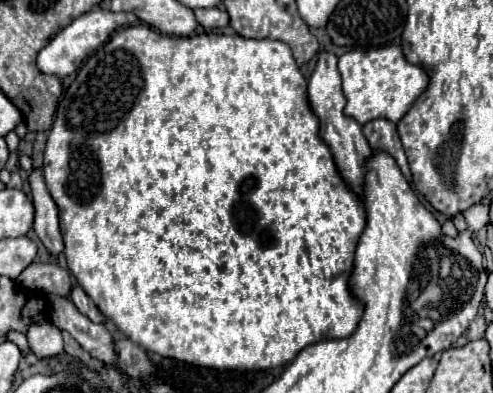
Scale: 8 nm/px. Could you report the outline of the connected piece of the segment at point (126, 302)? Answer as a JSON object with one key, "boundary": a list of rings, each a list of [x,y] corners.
{"boundary":[[[132,25],[132,27],[124,27],[118,29],[110,41],[106,45],[102,45],[94,57],[90,57],[82,69],[78,71],[74,83],[66,89],[56,117],[54,117],[54,125],[52,131],[48,135],[46,141],[46,149],[44,149],[44,181],[46,187],[54,199],[54,203],[60,209],[60,231],[64,237],[64,253],[68,259],[68,267],[74,275],[74,279],[78,281],[78,285],[86,291],[86,295],[96,303],[96,307],[136,345],[146,347],[146,351],[150,353],[158,353],[162,357],[168,359],[176,359],[176,361],[184,361],[190,363],[194,367],[206,367],[206,369],[222,369],[222,371],[266,371],[266,369],[274,369],[274,367],[282,367],[288,361],[292,361],[304,347],[318,343],[318,341],[328,341],[328,339],[346,339],[350,337],[356,327],[358,321],[364,313],[364,303],[352,295],[350,291],[350,273],[354,269],[354,253],[356,253],[356,245],[358,239],[366,227],[366,209],[360,201],[360,197],[350,189],[350,185],[342,179],[332,151],[330,147],[320,139],[320,119],[316,117],[316,113],[310,107],[308,101],[308,93],[306,93],[306,79],[304,75],[298,71],[292,51],[286,43],[282,41],[272,41],[272,39],[244,39],[240,35],[218,35],[218,33],[204,33],[204,35],[192,35],[192,37],[168,37],[168,35],[160,35],[158,31],[154,31],[148,25]]]}

